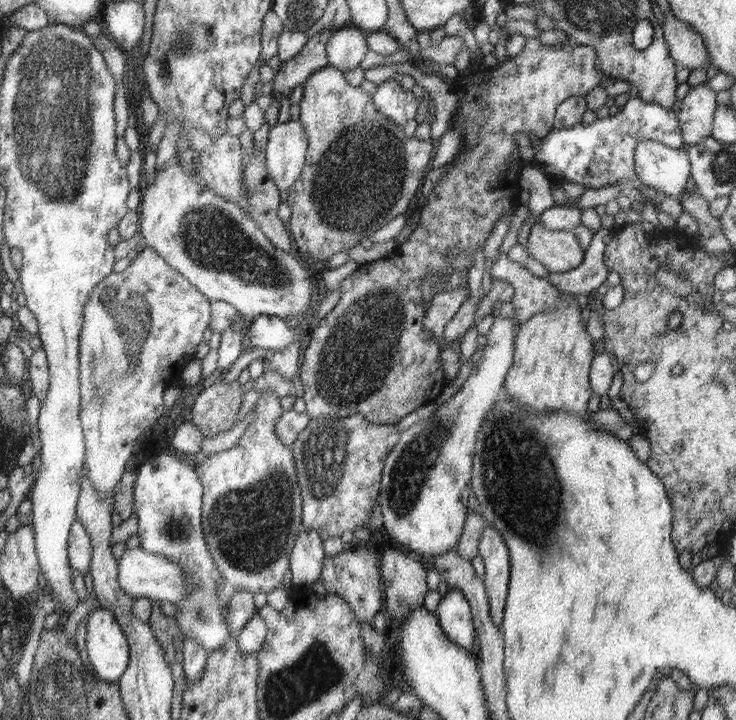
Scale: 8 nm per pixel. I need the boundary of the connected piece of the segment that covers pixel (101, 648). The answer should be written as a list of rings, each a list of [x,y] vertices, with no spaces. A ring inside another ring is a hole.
[[[100,606],[90,612],[87,619],[86,648],[95,675],[100,681],[118,683],[129,667],[129,642],[125,631],[113,612]]]

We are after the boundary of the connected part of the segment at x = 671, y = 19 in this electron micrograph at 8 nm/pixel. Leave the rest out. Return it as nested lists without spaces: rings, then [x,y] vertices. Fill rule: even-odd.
[[[670,10],[664,15],[665,39],[668,54],[677,59],[680,67],[694,70],[710,64],[710,56],[703,38],[690,24],[678,20]]]

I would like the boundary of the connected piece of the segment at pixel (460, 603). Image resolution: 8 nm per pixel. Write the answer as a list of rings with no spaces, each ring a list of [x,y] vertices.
[[[452,589],[441,597],[434,613],[444,632],[458,647],[476,655],[476,624],[470,622],[469,599],[461,590]]]

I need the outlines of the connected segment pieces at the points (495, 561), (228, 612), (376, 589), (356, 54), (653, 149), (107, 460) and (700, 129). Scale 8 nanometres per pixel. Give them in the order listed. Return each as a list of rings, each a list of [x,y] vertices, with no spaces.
[[[486,521],[485,534],[480,542],[480,556],[484,561],[484,585],[488,595],[490,615],[494,624],[499,628],[505,615],[505,606],[508,601],[509,574],[512,568],[509,547],[501,531],[498,532],[492,524]]]
[[[230,590],[225,610],[225,620],[229,624],[231,638],[241,633],[249,621],[257,614],[253,594],[249,590]]]
[[[347,548],[344,553],[329,557],[321,570],[321,580],[327,594],[334,594],[345,599],[345,602],[357,612],[362,624],[373,625],[378,614],[386,614],[385,582],[381,570],[382,554],[378,550],[367,548]]]
[[[342,27],[335,30],[330,37],[327,52],[330,66],[347,71],[358,68],[368,52],[362,29]]]
[[[654,140],[638,144],[636,172],[641,184],[681,199],[691,175],[687,152]]]
[[[145,248],[141,251],[137,259],[132,261],[130,266],[119,274],[110,274],[109,277],[104,278],[98,283],[97,288],[94,288],[93,296],[88,297],[86,305],[84,305],[84,321],[82,321],[82,329],[80,329],[80,414],[81,425],[83,426],[83,433],[85,438],[85,468],[89,471],[90,482],[94,487],[101,492],[102,498],[106,498],[113,489],[120,484],[121,478],[124,476],[126,462],[132,456],[132,448],[136,439],[140,437],[140,433],[144,429],[150,428],[154,422],[162,417],[162,410],[164,410],[164,390],[171,386],[171,383],[178,378],[182,368],[190,362],[190,358],[197,354],[198,346],[202,342],[202,334],[204,330],[208,330],[210,324],[210,300],[206,298],[205,294],[197,289],[188,279],[185,278],[176,269],[169,266],[166,259],[162,258],[160,254],[151,249]]]
[[[708,84],[689,87],[677,113],[684,143],[700,145],[706,138],[712,137],[712,127],[716,124],[716,106],[716,92]]]

